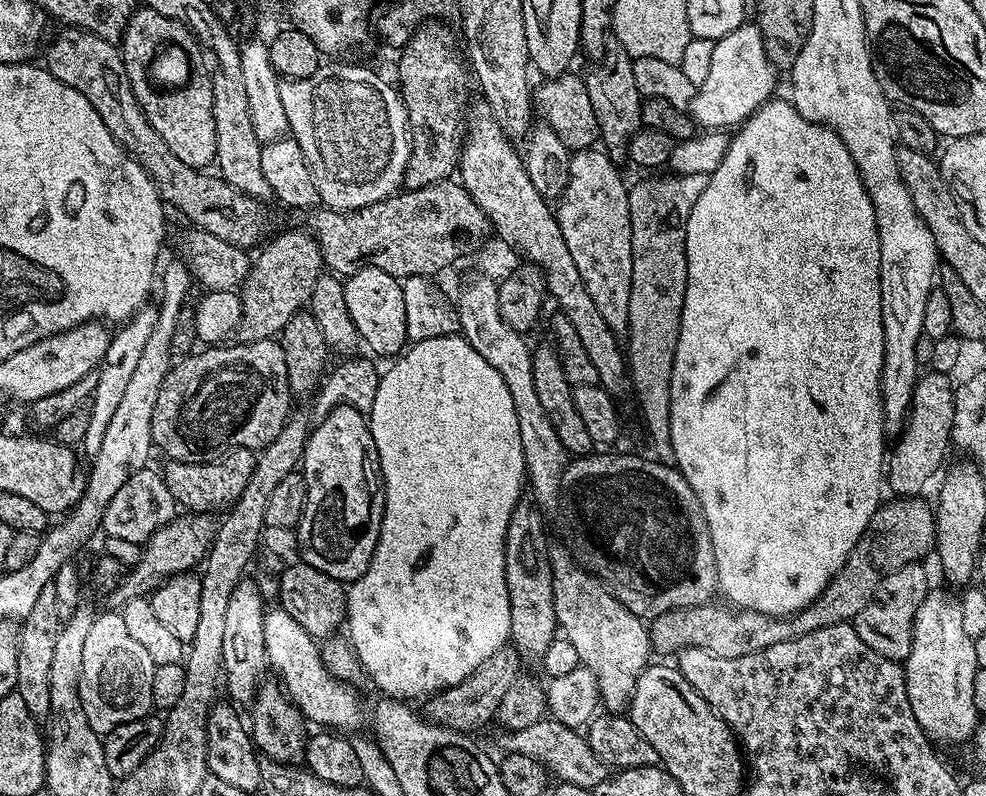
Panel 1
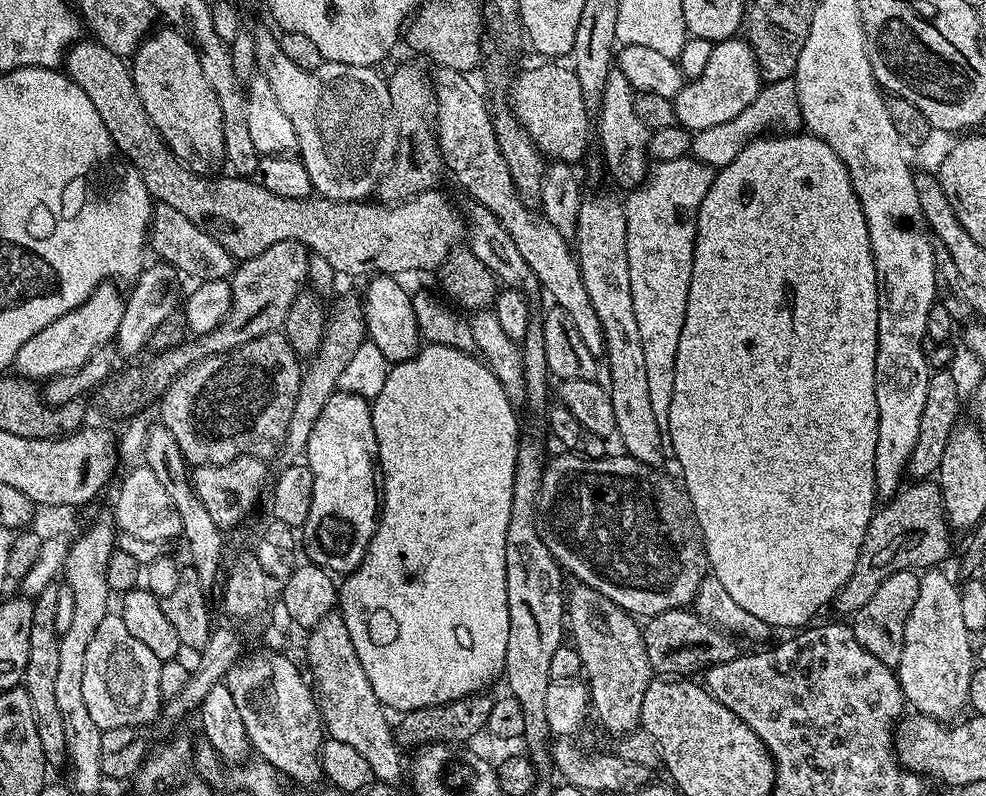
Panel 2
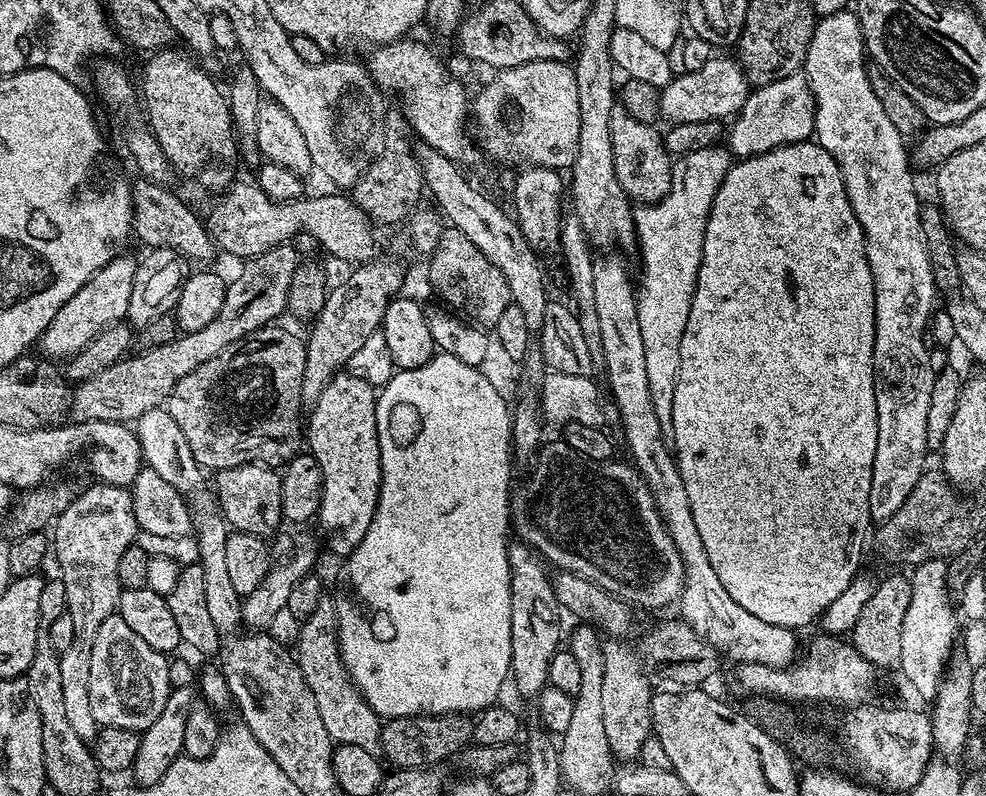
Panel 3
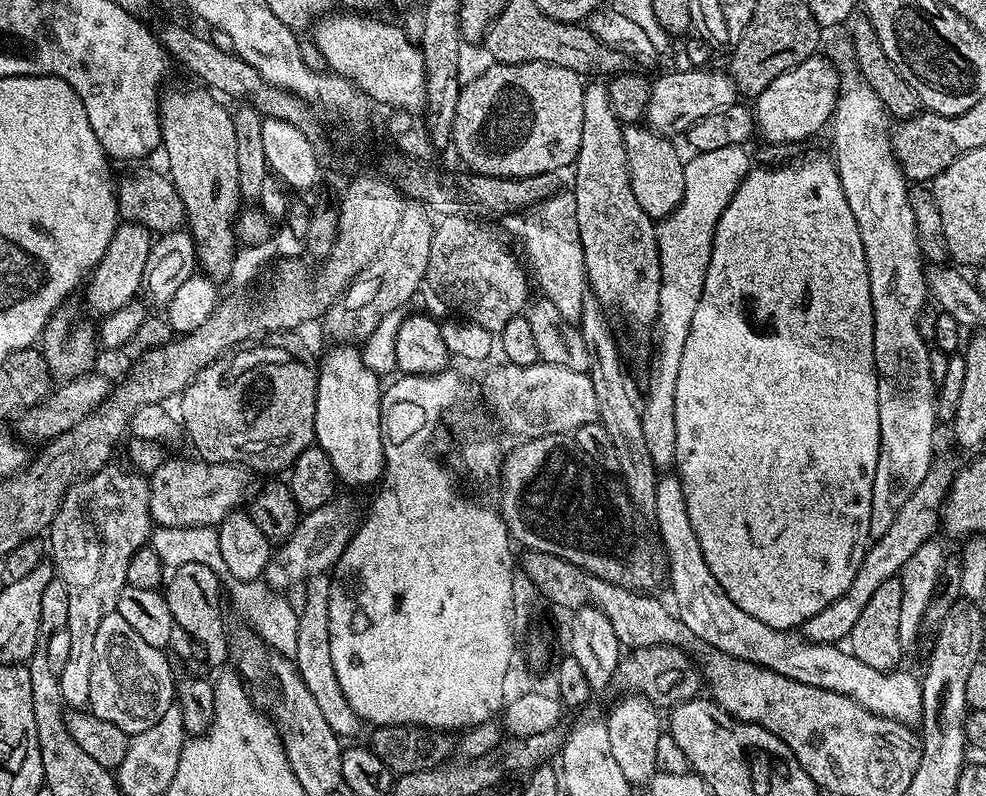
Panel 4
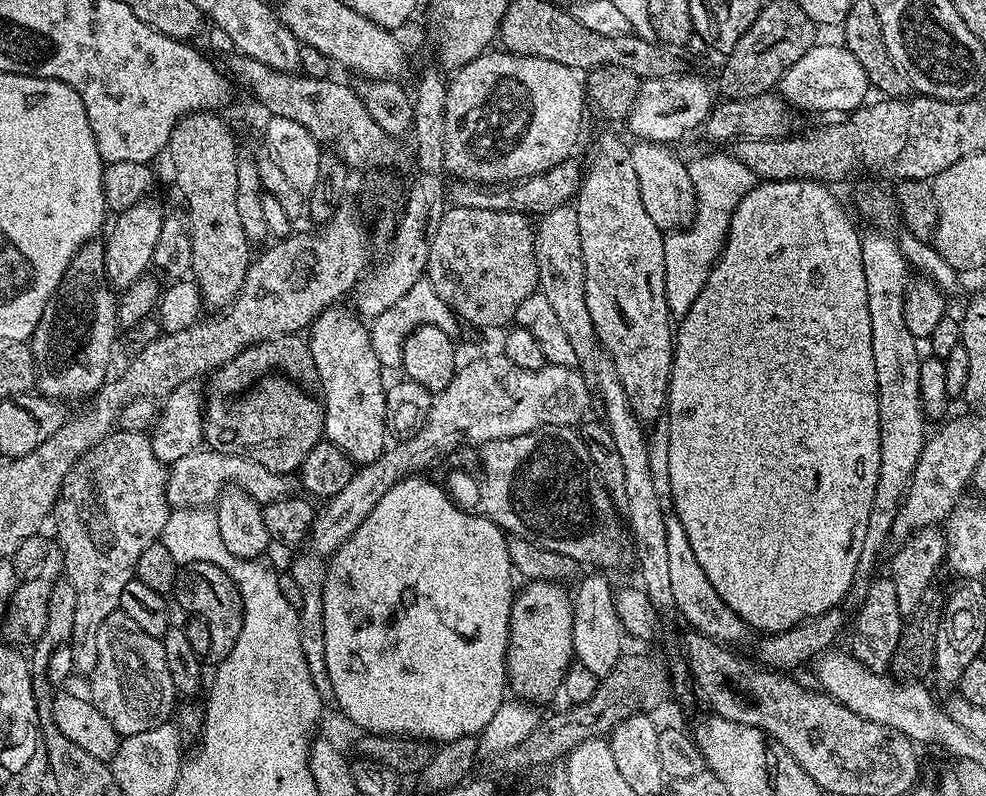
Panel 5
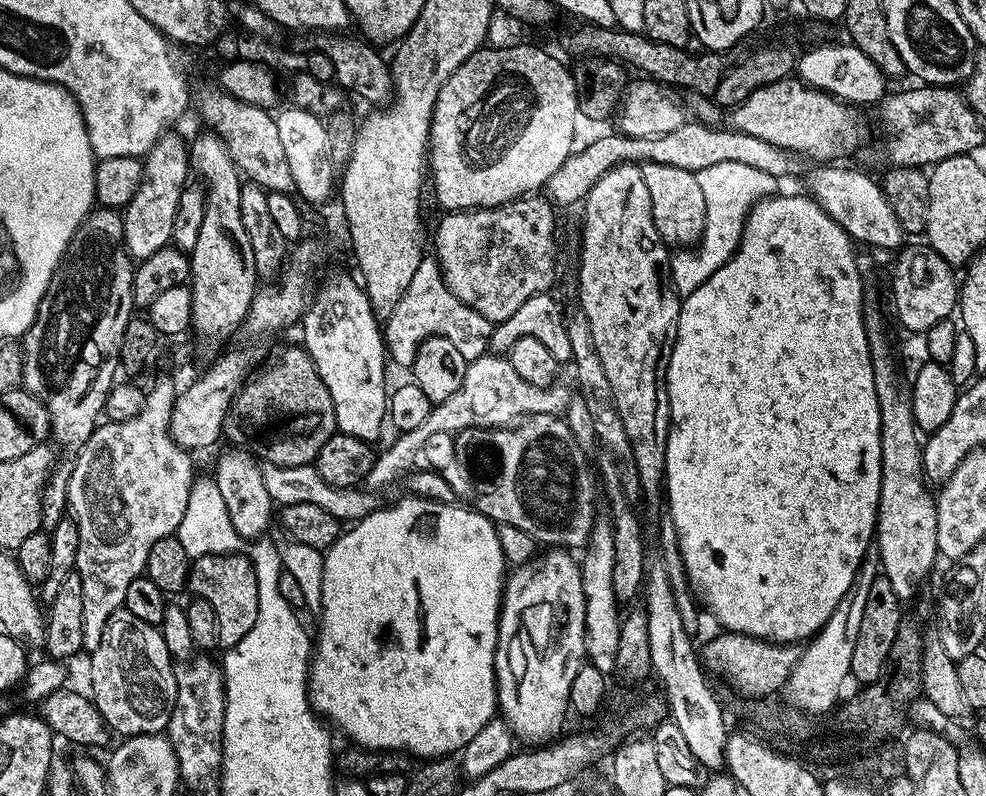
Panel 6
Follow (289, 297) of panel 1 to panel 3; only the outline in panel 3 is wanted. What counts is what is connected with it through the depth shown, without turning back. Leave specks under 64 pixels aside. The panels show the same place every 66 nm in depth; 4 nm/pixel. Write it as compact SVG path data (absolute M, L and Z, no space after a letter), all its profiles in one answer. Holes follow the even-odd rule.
M291 243L279 244L262 254L251 257L248 264L233 280L227 285L228 293L222 302L222 310L218 310L218 318L210 322L210 326L202 326L202 330L197 332L185 332L177 335L174 342L166 342L166 346L157 348L145 348L120 360L114 366L110 366L104 372L100 372L94 378L81 380L75 385L72 394L72 409L70 416L73 421L84 421L102 419L112 423L127 425L135 422L146 410L154 410L161 407L167 401L168 396L174 390L174 386L190 370L198 370L202 362L210 362L210 358L220 356L223 352L229 351L239 342L243 336L248 336L251 332L259 333L269 327L281 315L285 315L288 306L288 295L290 294L290 278L294 278L294 270L298 261L298 252Z

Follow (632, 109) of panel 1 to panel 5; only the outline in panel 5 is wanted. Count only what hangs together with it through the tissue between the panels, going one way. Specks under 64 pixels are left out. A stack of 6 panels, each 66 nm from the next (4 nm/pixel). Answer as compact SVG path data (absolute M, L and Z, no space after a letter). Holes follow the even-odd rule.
M641 140L636 144L631 147L630 156L638 177L640 197L650 219L663 232L687 228L696 216L697 204L696 191L690 179L687 163L682 162L667 145Z

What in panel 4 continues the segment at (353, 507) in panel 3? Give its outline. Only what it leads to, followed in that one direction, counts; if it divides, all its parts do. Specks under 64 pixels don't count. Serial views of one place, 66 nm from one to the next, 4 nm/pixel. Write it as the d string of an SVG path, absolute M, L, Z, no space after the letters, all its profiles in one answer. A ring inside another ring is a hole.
M332 346L332 349L324 356L324 361L319 361L318 364L318 378L317 378L317 404L316 413L314 414L314 430L316 431L315 443L322 451L330 458L330 462L336 471L337 481L341 485L349 484L352 488L364 488L367 484L375 485L377 481L383 477L384 474L384 436L380 432L380 398L382 395L382 382L381 377L376 375L374 370L369 368L363 360L361 349L356 346Z

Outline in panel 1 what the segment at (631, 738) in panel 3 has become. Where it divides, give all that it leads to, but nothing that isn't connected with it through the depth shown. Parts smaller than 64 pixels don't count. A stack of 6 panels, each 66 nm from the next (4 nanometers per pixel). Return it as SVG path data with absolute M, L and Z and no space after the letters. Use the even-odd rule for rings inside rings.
M567 547L564 548L551 549L554 610L559 631L563 639L570 641L574 650L578 650L581 665L595 674L603 711L608 714L623 713L632 701L638 678L650 663L648 628L641 617L635 616L598 577L577 561Z

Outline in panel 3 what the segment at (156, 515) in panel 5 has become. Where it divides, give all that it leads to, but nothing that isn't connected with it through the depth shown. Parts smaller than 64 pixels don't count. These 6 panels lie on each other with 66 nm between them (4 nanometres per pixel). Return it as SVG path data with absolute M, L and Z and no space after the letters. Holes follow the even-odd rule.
M92 482L84 493L73 495L70 506L54 521L54 560L60 567L58 578L66 586L66 615L74 622L74 638L70 648L62 653L60 669L62 670L62 703L66 706L66 722L74 726L74 734L85 742L95 741L98 725L94 714L90 711L90 650L94 642L94 634L98 634L98 626L106 622L117 611L122 591L118 582L118 561L122 554L136 543L138 529L134 510L132 509L132 493L127 487Z

